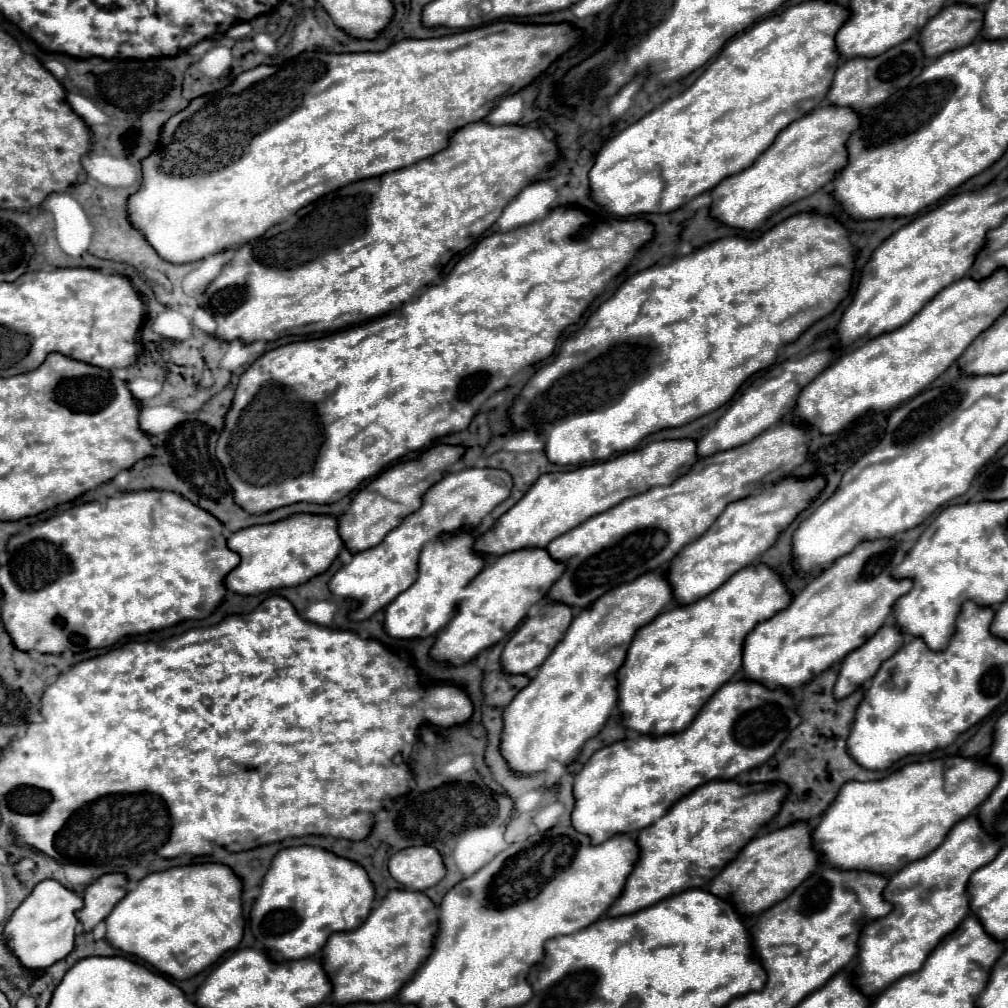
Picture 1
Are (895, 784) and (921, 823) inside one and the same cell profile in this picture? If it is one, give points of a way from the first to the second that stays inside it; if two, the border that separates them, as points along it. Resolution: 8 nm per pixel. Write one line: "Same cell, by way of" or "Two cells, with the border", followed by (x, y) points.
Same cell, by way of (903, 806), (903, 821)

